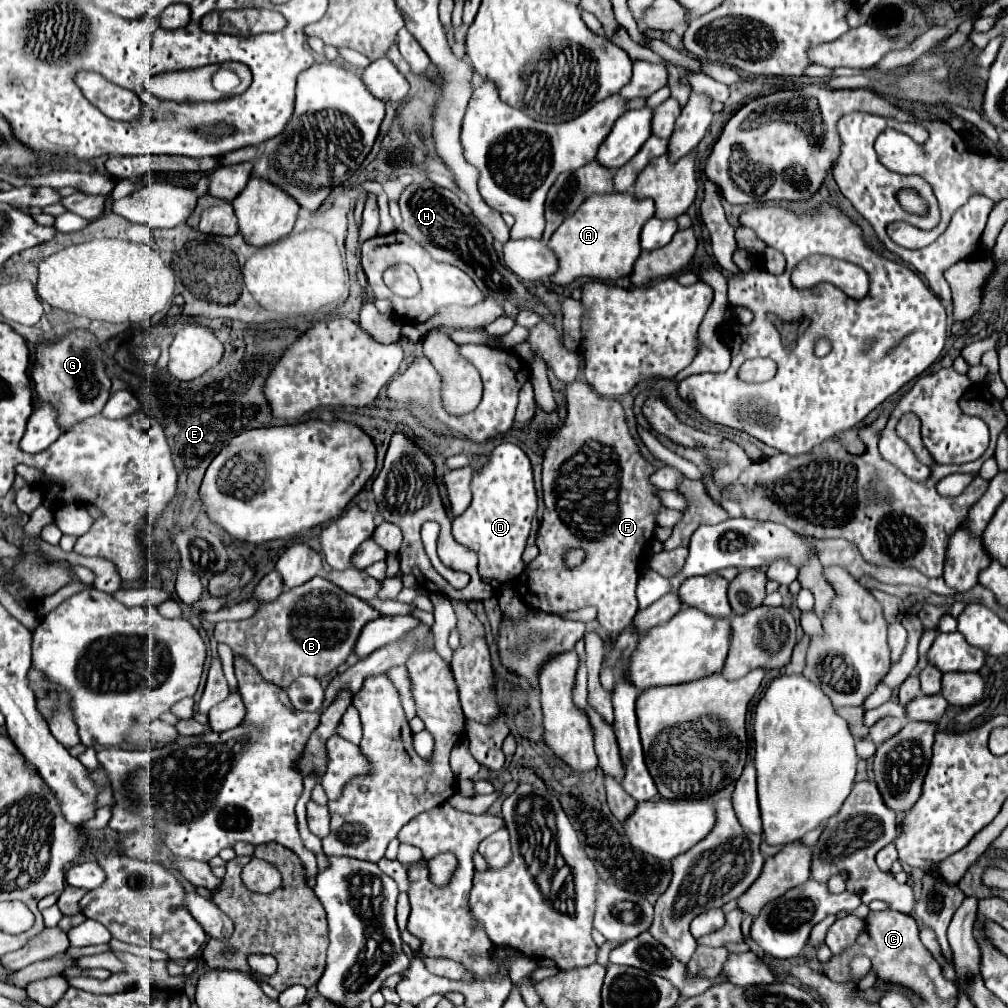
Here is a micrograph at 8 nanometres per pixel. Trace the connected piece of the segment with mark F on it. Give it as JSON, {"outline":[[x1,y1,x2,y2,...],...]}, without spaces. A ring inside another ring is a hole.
{"outline":[[540,321,538,327,530,331,528,341,516,345,514,351,524,361,532,361,534,353,542,355,546,365,552,367,554,375,566,383,566,419,552,433,540,435,540,445,544,447,544,461,542,461,544,515,536,535,540,555,525,567,524,583,530,593,522,593,522,597,528,607,550,615,562,615,594,605,598,607,600,625,612,635,618,635,624,631,624,625,632,623,638,611,634,591,640,577,640,563,646,555,646,543,652,539,656,527,656,513,662,507,660,499,654,495,656,487,648,483,648,477,652,475,654,469,640,457,636,443,628,433,622,405,612,397,600,397,590,385,576,383,578,361,582,359,582,355,566,351,556,329,550,323],[570,545,580,545,588,553,586,561,574,571,568,571,562,565,562,551,568,549]]}

